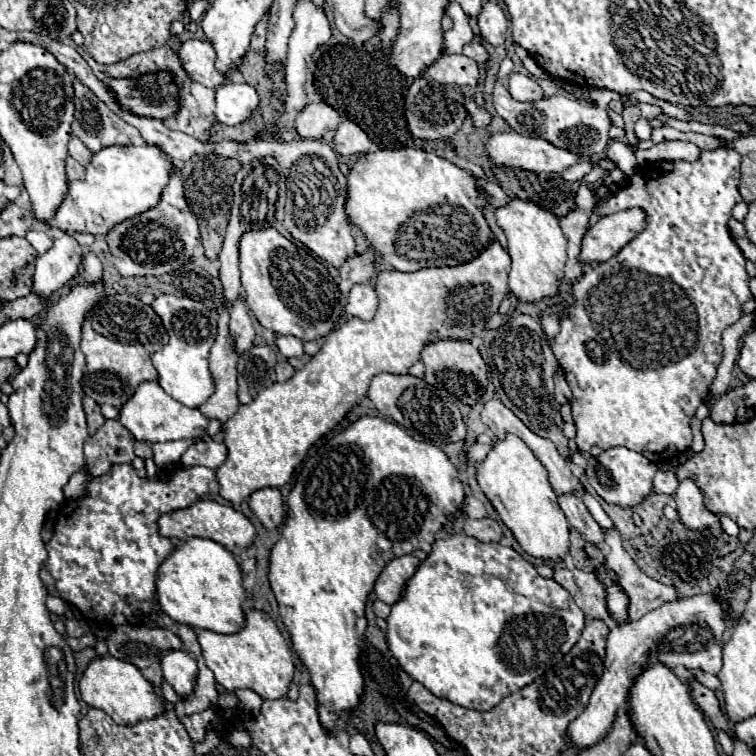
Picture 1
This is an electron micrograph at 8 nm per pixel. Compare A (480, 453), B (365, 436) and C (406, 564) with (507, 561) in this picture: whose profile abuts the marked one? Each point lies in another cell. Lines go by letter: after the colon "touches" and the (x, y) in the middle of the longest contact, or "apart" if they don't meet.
A: apart
B: touches (431, 547)
C: touches (406, 584)

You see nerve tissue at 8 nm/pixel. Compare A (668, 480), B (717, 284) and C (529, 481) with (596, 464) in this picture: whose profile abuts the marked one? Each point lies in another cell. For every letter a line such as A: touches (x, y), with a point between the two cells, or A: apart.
A: touches (653, 479)
B: touches (633, 450)
C: apart

